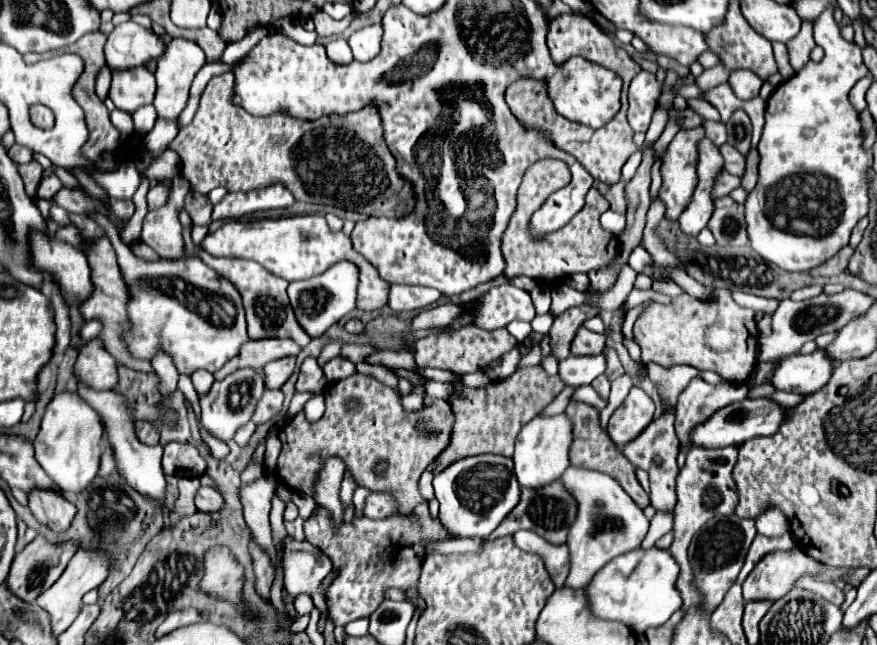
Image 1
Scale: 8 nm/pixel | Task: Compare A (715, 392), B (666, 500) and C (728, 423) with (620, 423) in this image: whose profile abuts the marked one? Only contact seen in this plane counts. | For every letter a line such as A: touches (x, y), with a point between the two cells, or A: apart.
A: apart
B: touches (637, 434)
C: apart

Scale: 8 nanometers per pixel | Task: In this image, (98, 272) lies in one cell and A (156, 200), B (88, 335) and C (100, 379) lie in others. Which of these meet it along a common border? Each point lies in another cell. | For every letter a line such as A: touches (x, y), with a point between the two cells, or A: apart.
A: apart
B: touches (99, 325)
C: touches (107, 350)

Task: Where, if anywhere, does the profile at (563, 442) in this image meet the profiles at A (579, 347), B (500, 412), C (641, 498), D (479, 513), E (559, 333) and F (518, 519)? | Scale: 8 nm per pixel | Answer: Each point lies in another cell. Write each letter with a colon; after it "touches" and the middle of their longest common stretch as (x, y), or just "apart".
A: apart
B: touches (518, 434)
C: touches (571, 436)
D: touches (514, 472)
E: apart
F: touches (540, 487)

